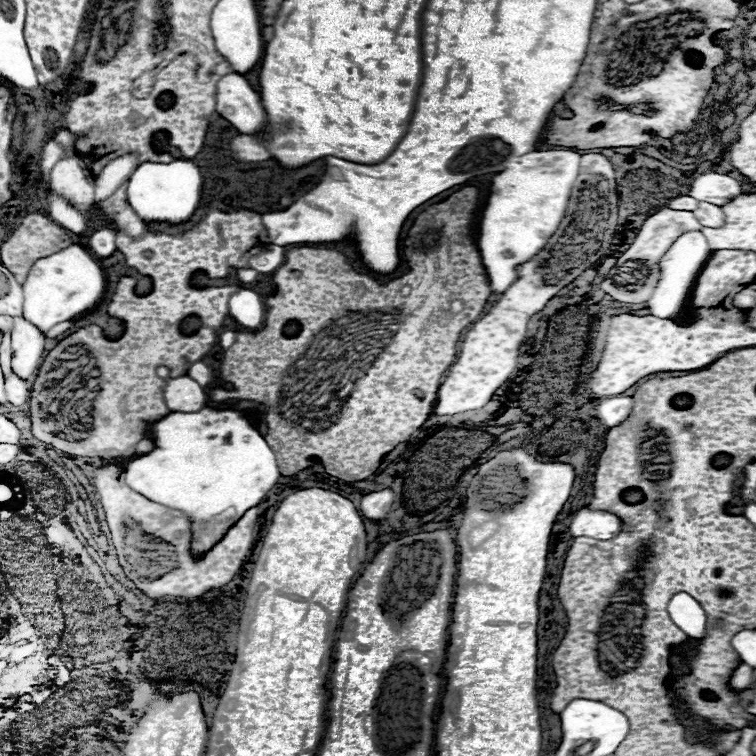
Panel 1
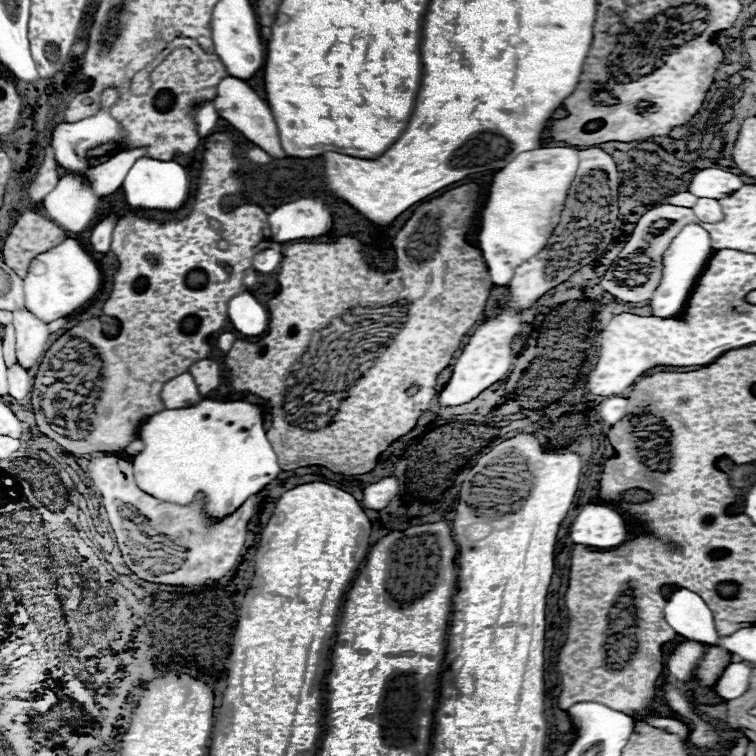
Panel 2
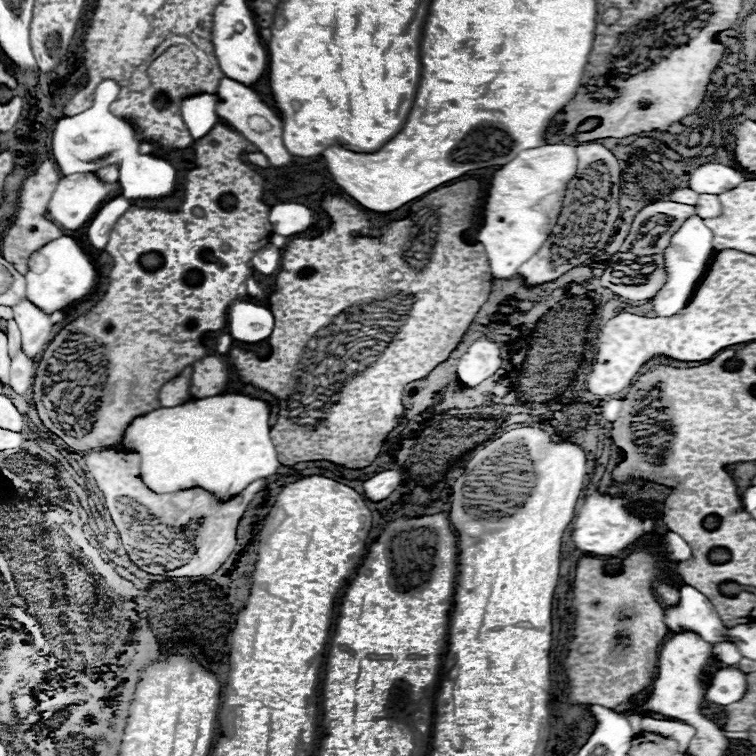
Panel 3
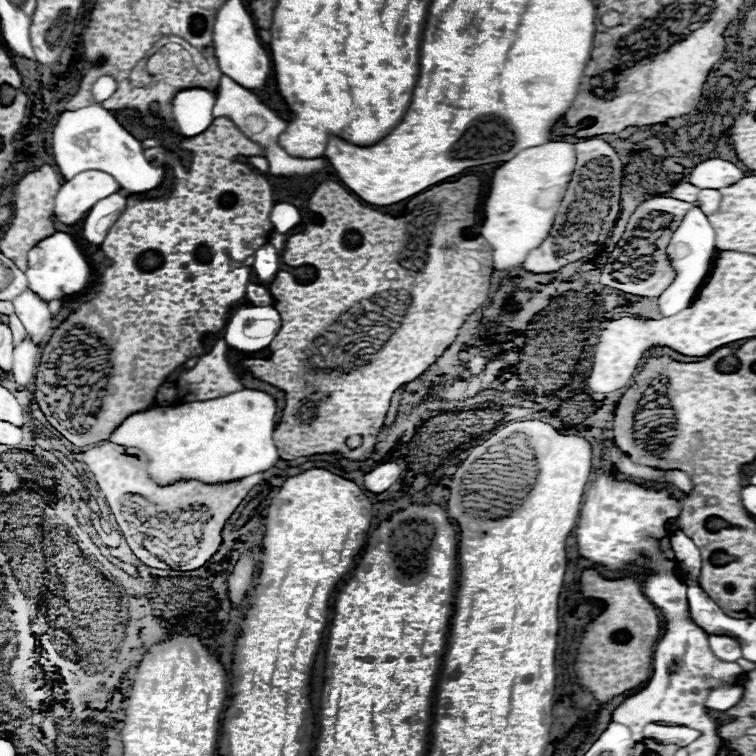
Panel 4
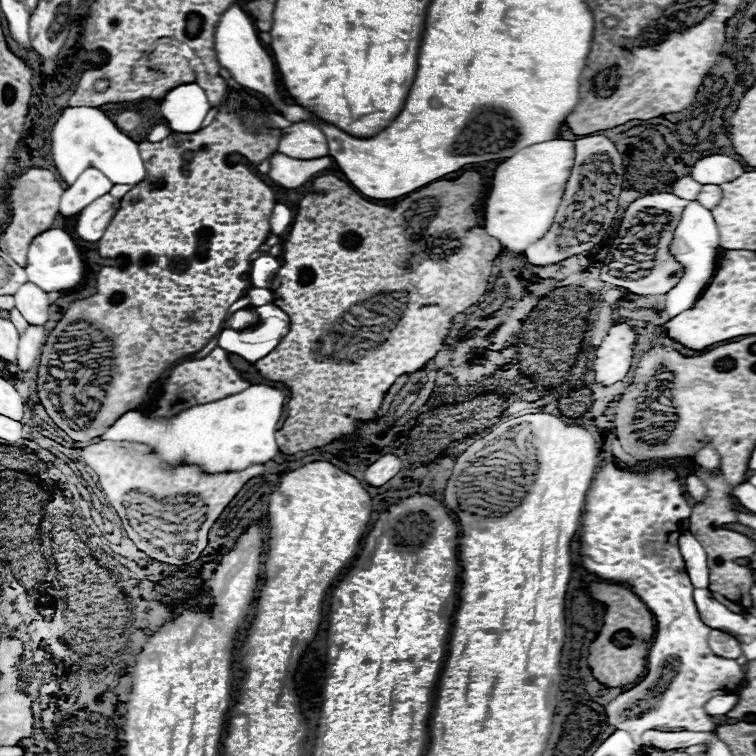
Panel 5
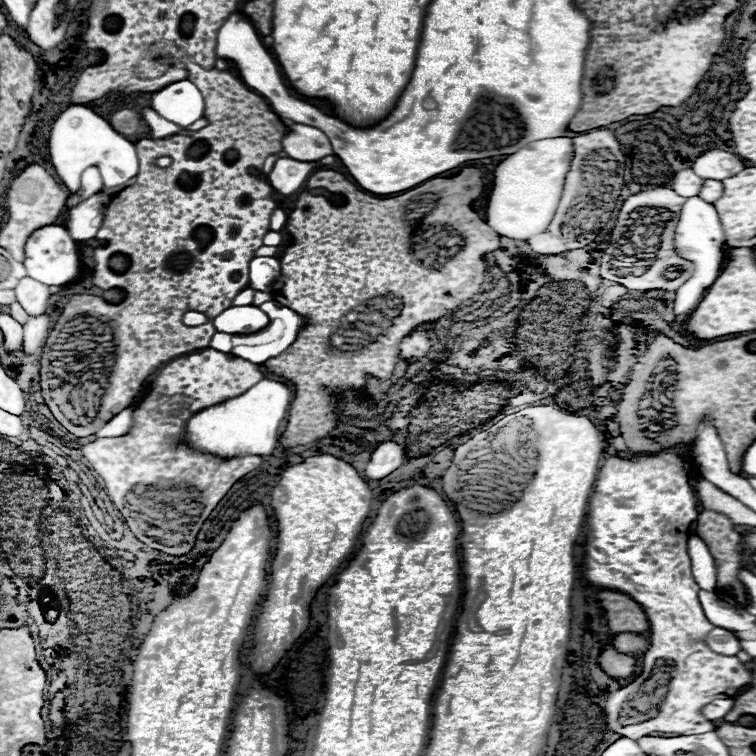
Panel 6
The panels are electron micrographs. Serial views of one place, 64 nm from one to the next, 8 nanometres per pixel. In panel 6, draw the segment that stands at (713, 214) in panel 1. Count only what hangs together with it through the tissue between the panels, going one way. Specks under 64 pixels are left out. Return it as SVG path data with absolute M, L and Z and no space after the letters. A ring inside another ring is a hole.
M706 180L702 184L702 190L700 190L698 196L702 200L706 200L708 204L714 204L722 196L722 182L718 182L718 180Z

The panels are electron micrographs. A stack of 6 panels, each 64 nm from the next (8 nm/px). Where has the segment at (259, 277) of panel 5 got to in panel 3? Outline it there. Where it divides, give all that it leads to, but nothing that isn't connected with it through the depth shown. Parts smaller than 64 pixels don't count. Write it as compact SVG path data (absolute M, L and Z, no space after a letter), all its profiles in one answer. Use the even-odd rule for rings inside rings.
M266 246L260 248L252 258L252 268L260 274L274 274L280 268L280 248Z

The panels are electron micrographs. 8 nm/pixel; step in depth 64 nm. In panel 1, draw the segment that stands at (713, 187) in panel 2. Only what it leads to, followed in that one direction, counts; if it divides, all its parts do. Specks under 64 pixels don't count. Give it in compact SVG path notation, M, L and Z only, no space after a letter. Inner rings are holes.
M706 172L698 176L690 186L692 198L696 198L698 202L710 202L716 206L728 204L738 196L738 192L742 192L738 180L734 180L728 174L716 174L716 172Z

